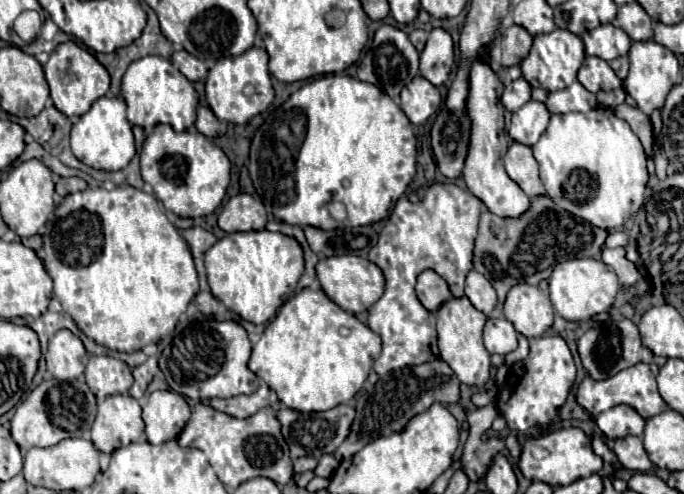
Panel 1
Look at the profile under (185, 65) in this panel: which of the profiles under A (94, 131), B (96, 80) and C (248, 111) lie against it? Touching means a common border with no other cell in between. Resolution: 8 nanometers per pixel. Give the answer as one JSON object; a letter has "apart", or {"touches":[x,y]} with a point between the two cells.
{"A":"apart","B":"apart","C":{"touches":[207,73]}}

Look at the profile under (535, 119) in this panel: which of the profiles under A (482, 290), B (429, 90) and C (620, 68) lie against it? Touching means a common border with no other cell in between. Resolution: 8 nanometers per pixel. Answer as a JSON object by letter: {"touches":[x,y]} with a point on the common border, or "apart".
{"A":"apart","B":"apart","C":"apart"}

